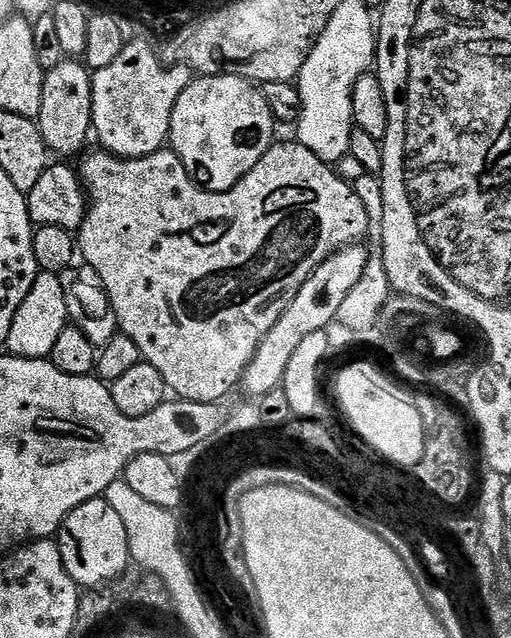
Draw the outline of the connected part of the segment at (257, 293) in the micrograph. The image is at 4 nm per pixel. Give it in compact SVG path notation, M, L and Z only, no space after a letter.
M283 139L277 140L266 151L266 155L262 155L262 159L258 159L258 163L254 163L254 167L250 167L248 174L246 174L235 187L225 193L212 193L208 189L203 189L201 185L197 185L196 182L192 180L191 175L186 171L182 159L178 159L178 155L172 152L171 148L168 147L159 149L154 155L146 155L145 157L116 157L114 154L107 151L99 152L100 153L90 154L81 165L78 165L79 178L83 182L83 186L87 192L87 200L90 202L87 206L84 222L82 222L78 230L78 253L82 258L83 264L93 268L94 271L98 273L99 278L102 279L102 285L105 287L106 294L109 296L110 303L113 305L114 314L117 315L119 332L130 335L130 339L134 339L134 343L138 346L141 358L148 361L150 367L155 367L155 369L160 372L169 390L182 401L210 403L211 405L223 402L225 400L223 397L226 396L235 385L237 388L237 386L243 382L246 367L254 359L254 355L258 351L262 339L266 339L266 331L270 331L270 327L274 327L274 323L278 323L278 319L282 319L282 311L286 311L286 307L290 307L290 303L294 303L298 291L302 291L302 283L306 283L306 279L310 279L310 275L314 275L314 271L329 255L347 245L355 245L363 242L365 240L364 236L368 233L368 209L364 206L363 199L352 190L355 188L353 188L349 182L342 180L339 172L337 172L333 166L326 164L322 159L318 159L318 155L314 155L314 151L310 151L310 147L302 147L299 141L295 139L289 139L289 141L283 141Z

